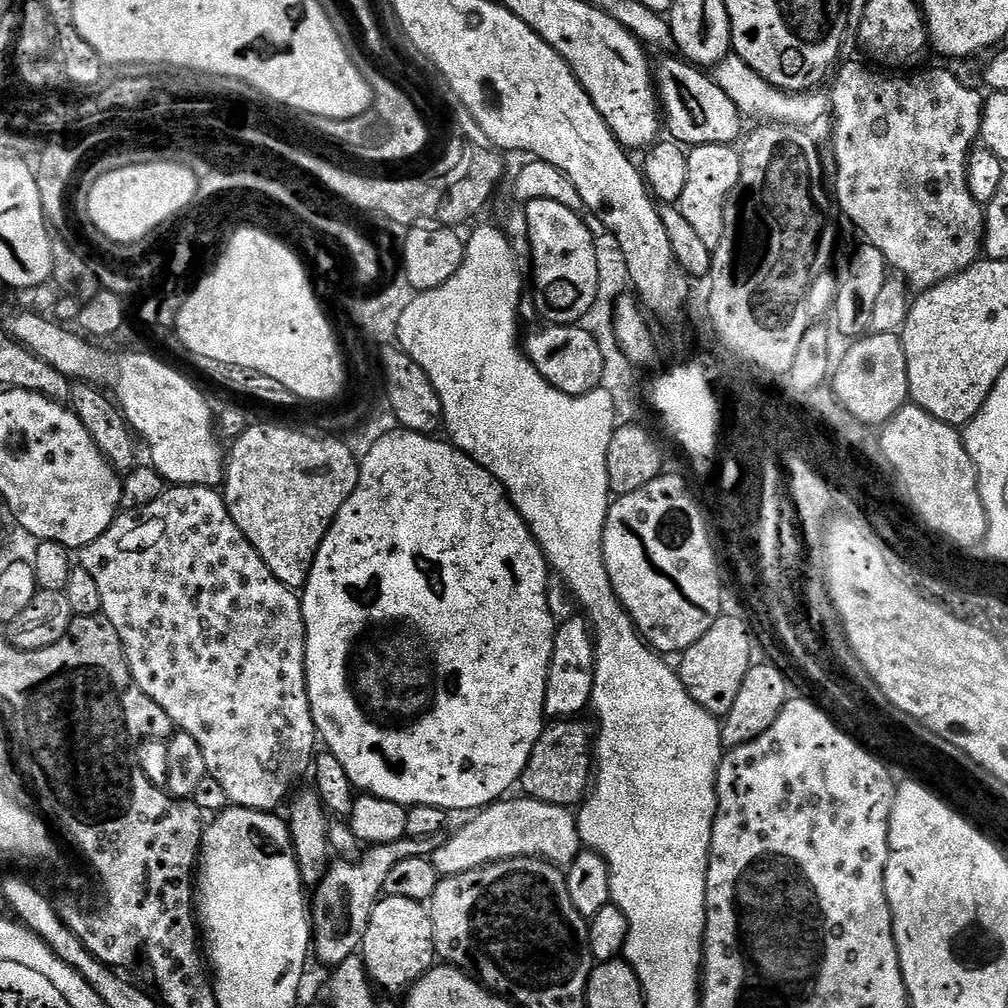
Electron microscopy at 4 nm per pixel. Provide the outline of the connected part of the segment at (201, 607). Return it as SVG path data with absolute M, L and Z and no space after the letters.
M172 486L164 491L158 502L150 502L137 512L124 512L117 515L116 520L94 542L90 542L78 552L79 567L86 569L94 577L102 597L103 615L114 622L114 630L118 630L118 638L122 638L124 657L128 660L132 682L142 690L142 694L150 694L166 714L170 714L173 725L185 732L202 749L208 767L207 775L218 778L218 783L226 790L229 805L238 808L249 808L259 812L272 812L288 796L288 791L303 778L309 775L318 752L318 733L312 717L312 707L308 697L306 682L306 622L304 621L304 605L301 597L293 589L287 588L262 562L258 550L238 530L234 518L230 518L230 510L226 506L223 495L217 489L202 486Z

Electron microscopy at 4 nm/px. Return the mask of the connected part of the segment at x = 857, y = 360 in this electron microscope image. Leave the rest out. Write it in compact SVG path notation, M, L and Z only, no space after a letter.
M872 332L859 337L842 364L835 368L830 387L855 419L871 426L887 424L888 419L910 400L908 359L903 339L895 332Z

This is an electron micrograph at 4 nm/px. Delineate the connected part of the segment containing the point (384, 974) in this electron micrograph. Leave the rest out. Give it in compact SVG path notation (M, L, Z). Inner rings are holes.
M384 896L377 900L366 926L362 955L368 978L377 989L388 994L407 993L438 960L431 911L421 901L410 898Z

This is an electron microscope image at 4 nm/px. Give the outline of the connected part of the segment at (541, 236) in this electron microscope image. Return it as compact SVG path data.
M529 200L526 204L526 213L528 215L529 232L527 237L527 243L532 243L532 280L530 276L530 288L536 291L536 308L545 316L549 325L553 324L570 324L573 326L579 325L580 319L587 311L590 311L594 305L595 296L598 294L599 286L599 264L597 250L597 237L592 237L590 229L584 225L584 216L581 213L570 210L566 206L562 206L562 202L554 202L553 200Z

